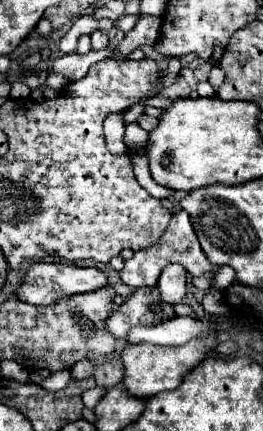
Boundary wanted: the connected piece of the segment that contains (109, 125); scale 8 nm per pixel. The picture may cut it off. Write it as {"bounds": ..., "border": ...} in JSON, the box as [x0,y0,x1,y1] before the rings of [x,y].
{"bounds":[104,112,126,154],"border":[[[124,112],[112,114],[104,120],[104,136],[106,136],[106,144],[114,150],[114,154],[120,154],[122,150],[126,150],[126,144],[124,144]]]}

